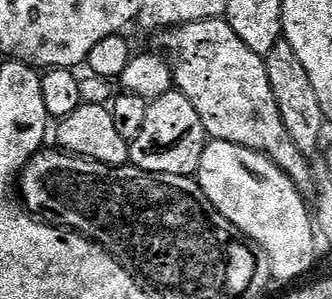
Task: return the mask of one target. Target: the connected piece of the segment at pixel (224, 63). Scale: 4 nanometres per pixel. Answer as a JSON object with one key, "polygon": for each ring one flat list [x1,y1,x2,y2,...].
{"polygon":[[224,18,188,22,163,31,159,38,165,46,163,49,174,59,175,89,194,104,194,112,202,116,209,139,259,150,278,164,301,192,308,192,312,186,312,166,308,163,311,161,309,155,298,152,298,144,290,140,286,124,282,124,282,112,278,112,278,100,274,100,274,92,270,92,264,58,246,48,246,44,238,40,238,32,234,32]]}

